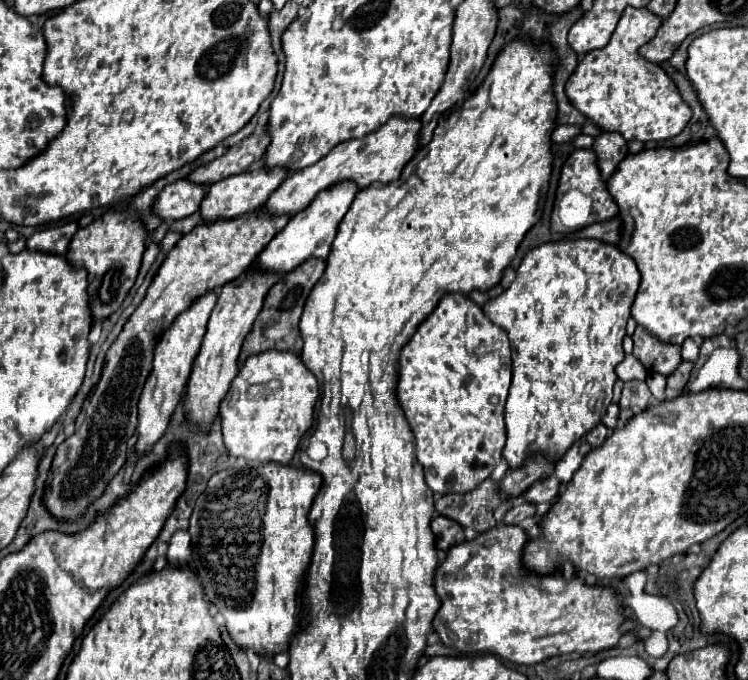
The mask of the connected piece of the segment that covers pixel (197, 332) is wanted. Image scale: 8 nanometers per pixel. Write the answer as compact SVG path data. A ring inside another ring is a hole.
M214 292L200 296L186 312L182 312L174 320L174 324L162 334L162 338L156 344L154 368L144 384L144 390L142 390L140 402L138 402L138 426L136 426L136 434L138 434L136 456L138 458L146 456L154 448L154 444L164 436L164 432L168 428L170 416L174 414L174 410L180 402L180 396L186 388L186 382L188 382L188 376L192 370L192 362L200 350L200 344L202 344L202 338L206 332L206 322L210 318L216 298L218 296Z

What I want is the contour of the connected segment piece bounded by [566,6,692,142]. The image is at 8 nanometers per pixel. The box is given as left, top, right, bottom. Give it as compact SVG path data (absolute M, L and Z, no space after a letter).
M628 6L622 12L610 42L600 50L588 52L566 82L570 104L600 130L620 132L626 140L666 140L680 134L692 118L690 108L680 98L666 72L638 54L638 48L656 34L660 24L662 20L646 8Z

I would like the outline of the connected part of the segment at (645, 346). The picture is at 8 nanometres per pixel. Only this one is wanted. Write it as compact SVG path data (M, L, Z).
M642 326L636 328L632 340L634 340L634 356L642 362L642 366L648 372L658 372L658 374L668 376L682 362L680 346L664 344L656 340Z

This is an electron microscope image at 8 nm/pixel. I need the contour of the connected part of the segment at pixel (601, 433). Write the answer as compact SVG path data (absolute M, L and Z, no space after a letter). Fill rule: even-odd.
M598 424L594 430L590 430L590 432L586 434L586 442L588 442L592 448L598 448L598 446L606 440L606 436L608 436L608 428L606 428L604 424Z

